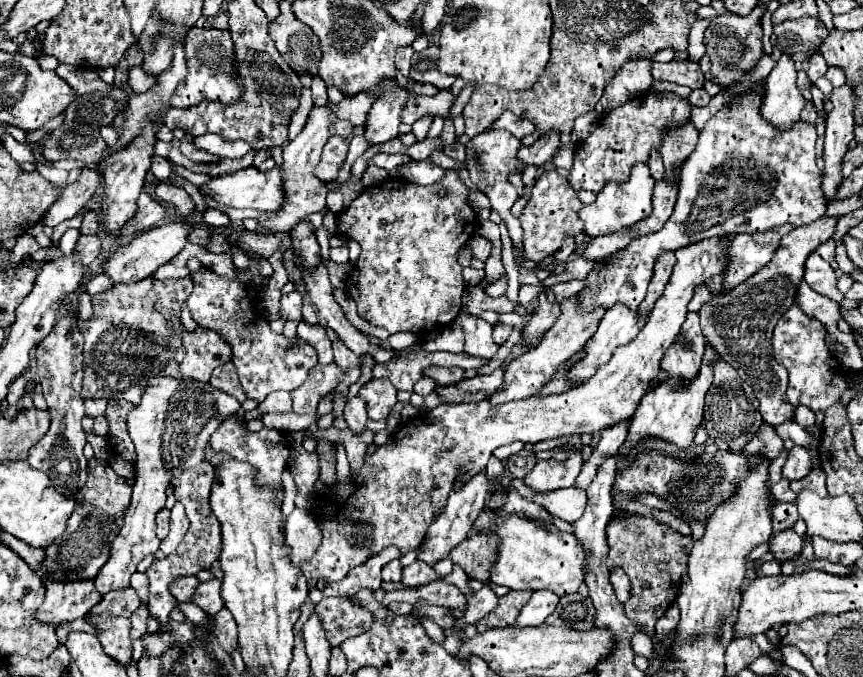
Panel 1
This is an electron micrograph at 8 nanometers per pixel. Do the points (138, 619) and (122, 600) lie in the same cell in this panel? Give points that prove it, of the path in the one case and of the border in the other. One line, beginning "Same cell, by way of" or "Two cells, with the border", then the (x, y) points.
Two cells, with the border (130, 618), (132, 616), (132, 613), (134, 613), (134, 611), (136, 611), (138, 607), (141, 607), (141, 605)

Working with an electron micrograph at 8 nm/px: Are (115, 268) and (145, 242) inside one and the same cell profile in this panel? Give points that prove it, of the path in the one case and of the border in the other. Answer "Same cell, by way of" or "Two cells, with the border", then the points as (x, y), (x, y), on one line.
Same cell, by way of (129, 256)

